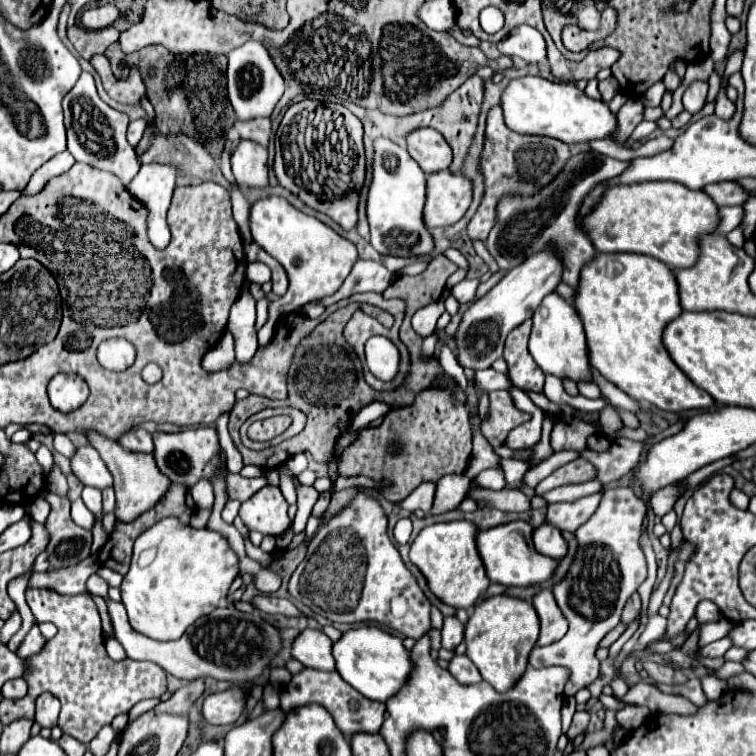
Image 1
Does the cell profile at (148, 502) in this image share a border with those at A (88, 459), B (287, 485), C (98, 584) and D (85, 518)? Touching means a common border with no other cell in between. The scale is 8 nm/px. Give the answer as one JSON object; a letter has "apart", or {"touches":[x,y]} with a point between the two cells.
{"A":{"touches":[105,464]},"B":"apart","C":"apart","D":"apart"}

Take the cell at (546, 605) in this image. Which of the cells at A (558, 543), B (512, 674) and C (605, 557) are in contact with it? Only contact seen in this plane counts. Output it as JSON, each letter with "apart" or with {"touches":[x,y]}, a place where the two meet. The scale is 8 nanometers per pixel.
{"A":"apart","B":{"touches":[538,621]},"C":{"touches":[565,619]}}

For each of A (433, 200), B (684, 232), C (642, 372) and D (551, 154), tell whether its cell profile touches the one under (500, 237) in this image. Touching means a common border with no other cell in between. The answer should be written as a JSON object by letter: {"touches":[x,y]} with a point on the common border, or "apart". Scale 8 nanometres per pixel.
{"A":"apart","B":{"touches":[593,243]},"C":{"touches":[583,267]},"D":{"touches":[531,194]}}

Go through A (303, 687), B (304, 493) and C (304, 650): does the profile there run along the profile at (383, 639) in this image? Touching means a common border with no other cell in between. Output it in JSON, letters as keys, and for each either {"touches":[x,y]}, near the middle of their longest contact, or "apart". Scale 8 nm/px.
{"A":{"touches":[357,690]},"B":"apart","C":{"touches":[334,656]}}

